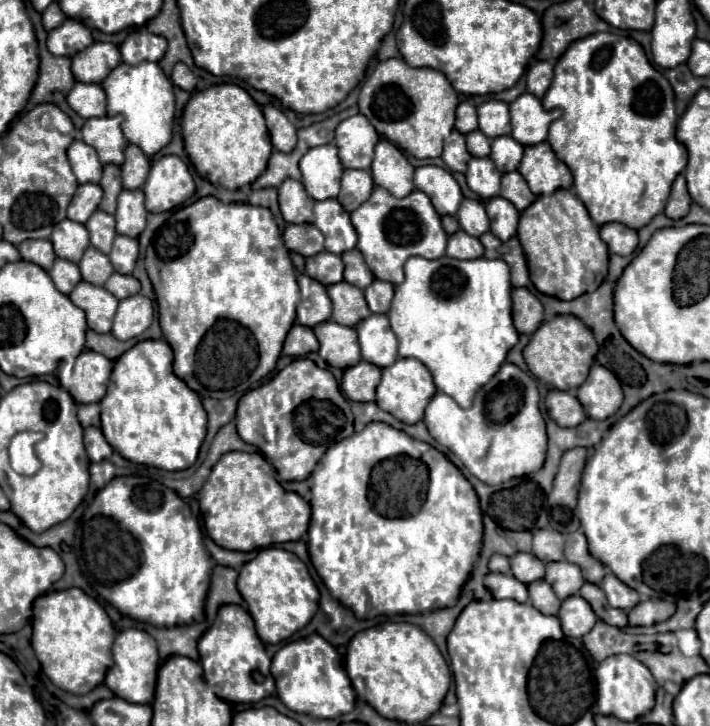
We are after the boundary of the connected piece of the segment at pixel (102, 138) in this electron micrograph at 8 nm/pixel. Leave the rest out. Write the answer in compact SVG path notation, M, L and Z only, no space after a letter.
M89 118L81 128L81 138L97 150L101 164L123 164L123 150L127 146L127 140L121 132L121 118Z

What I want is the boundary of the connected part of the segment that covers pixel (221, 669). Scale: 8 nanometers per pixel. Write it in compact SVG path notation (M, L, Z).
M243 606L219 608L211 630L207 630L199 640L199 656L207 684L225 702L255 704L275 692L275 680L269 672L271 658L265 654L265 646L255 632L253 618Z

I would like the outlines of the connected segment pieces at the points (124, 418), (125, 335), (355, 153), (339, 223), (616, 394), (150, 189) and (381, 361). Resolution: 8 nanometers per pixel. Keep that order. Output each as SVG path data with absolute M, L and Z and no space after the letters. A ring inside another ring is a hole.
M165 340L137 342L113 364L111 386L101 404L101 430L123 458L161 470L183 470L195 464L205 438L207 412L199 396L187 390L171 370L173 354Z
M135 294L119 302L111 334L115 334L115 338L125 342L143 334L151 326L151 322L153 322L153 302L141 294Z
M355 114L335 128L335 144L339 148L339 160L345 168L369 170L373 148L377 142L379 134L363 114Z
M331 198L315 202L315 226L325 236L325 250L333 254L343 254L355 248L355 228L351 226L349 214L343 206Z
M593 364L587 380L577 390L577 398L589 418L605 420L619 410L623 392L619 380L611 370L603 368L601 364Z
M163 156L153 162L143 184L145 208L149 212L167 212L181 206L195 192L195 182L187 164L179 156Z
M371 314L355 326L361 344L363 360L387 368L397 360L397 338L389 328L385 314Z

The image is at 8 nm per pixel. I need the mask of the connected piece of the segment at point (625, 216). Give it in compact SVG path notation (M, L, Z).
M597 32L575 40L557 60L553 82L541 102L545 110L561 110L561 116L549 126L547 142L571 170L575 194L587 206L597 226L619 222L639 230L663 212L673 180L687 166L687 150L675 135L678 115L673 88L651 66L639 42L613 32Z

